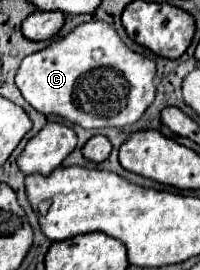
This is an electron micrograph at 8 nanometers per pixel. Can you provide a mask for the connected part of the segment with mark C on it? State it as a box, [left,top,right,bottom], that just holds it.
[16,22,156,128]

